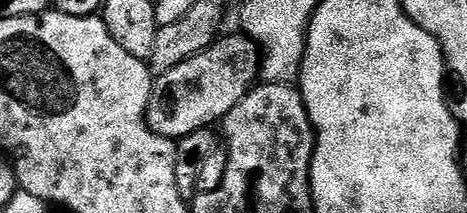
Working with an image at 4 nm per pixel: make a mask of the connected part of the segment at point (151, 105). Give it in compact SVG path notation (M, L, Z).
M222 35L207 50L187 58L187 62L179 62L175 70L162 72L154 79L145 111L145 123L152 132L178 142L193 131L215 125L216 120L224 121L228 112L258 83L261 49L250 36L236 35Z

